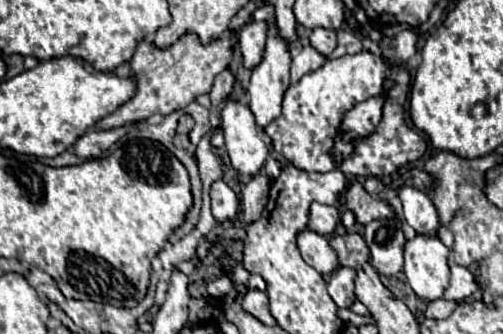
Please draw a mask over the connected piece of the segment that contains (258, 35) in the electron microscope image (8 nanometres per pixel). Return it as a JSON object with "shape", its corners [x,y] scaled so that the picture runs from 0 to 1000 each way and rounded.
{"shape":[[[495,63],[475,93],[475,147],[483,159],[487,201],[503,207],[515,195],[527,159],[527,117],[531,117],[531,63]]]}

